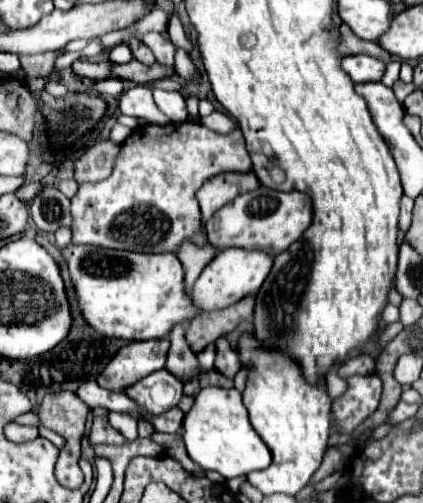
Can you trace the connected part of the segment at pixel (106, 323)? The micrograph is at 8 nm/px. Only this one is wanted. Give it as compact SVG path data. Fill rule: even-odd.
M71 243L69 247L63 249L63 257L71 271L81 313L97 333L125 341L163 339L171 333L175 325L193 321L201 313L201 309L195 307L189 291L185 289L185 271L175 253L131 253Z

